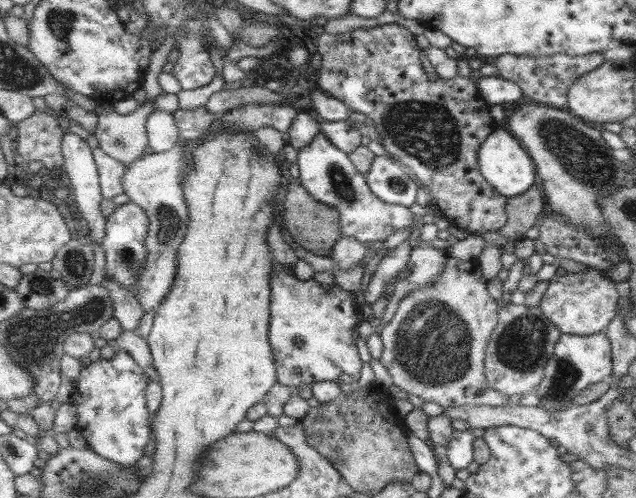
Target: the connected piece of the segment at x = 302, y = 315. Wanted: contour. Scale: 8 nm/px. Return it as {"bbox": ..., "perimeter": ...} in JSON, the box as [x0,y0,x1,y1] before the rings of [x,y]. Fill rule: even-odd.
{"bbox":[270,258,363,388],"perimeter":[[[273,258],[271,262],[270,340],[279,382],[298,388],[321,381],[344,382],[355,387],[361,378],[363,360],[355,347],[357,341],[353,338],[353,330],[363,320],[361,306],[353,301],[353,292],[343,290],[335,282],[329,291],[313,278],[301,282],[297,280],[294,270],[281,267]],[[295,338],[301,343],[295,344]]]}

